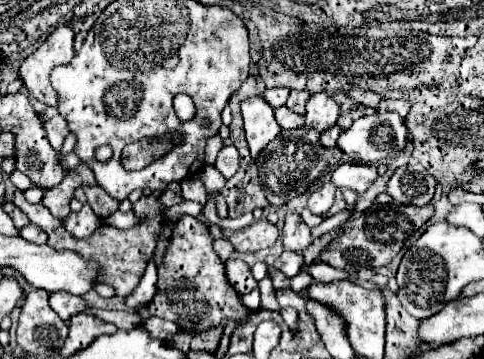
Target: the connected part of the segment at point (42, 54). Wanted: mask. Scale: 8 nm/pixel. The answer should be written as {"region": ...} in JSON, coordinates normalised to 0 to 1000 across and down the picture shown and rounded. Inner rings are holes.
{"region":[[[122,72],[97,100],[85,134],[56,156],[39,184],[39,217],[60,267],[97,295],[114,295],[118,262],[101,234],[101,201],[122,178],[138,178],[151,156],[151,84],[143,72]]]}

